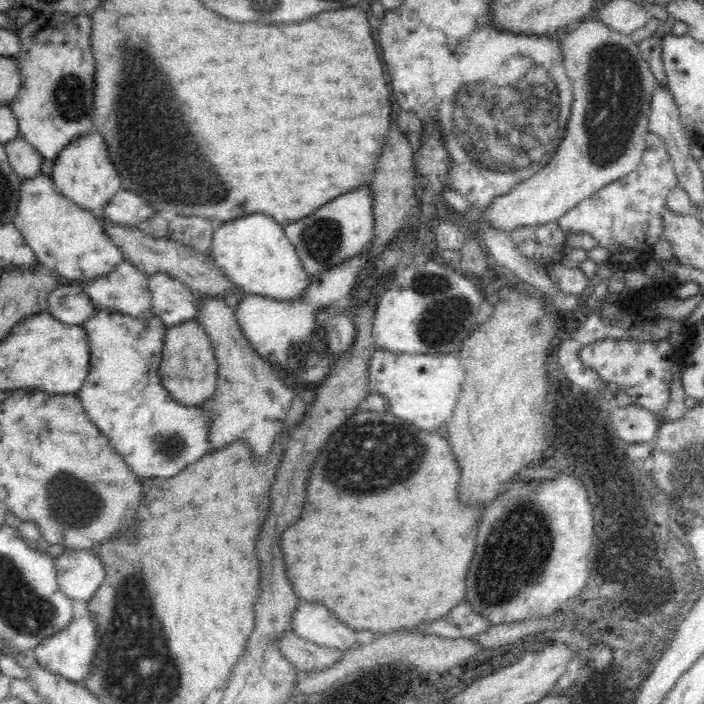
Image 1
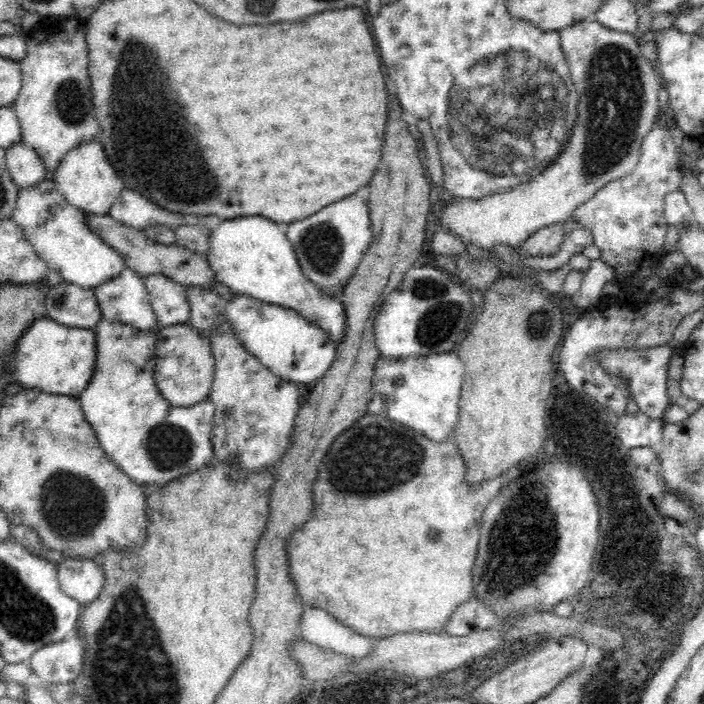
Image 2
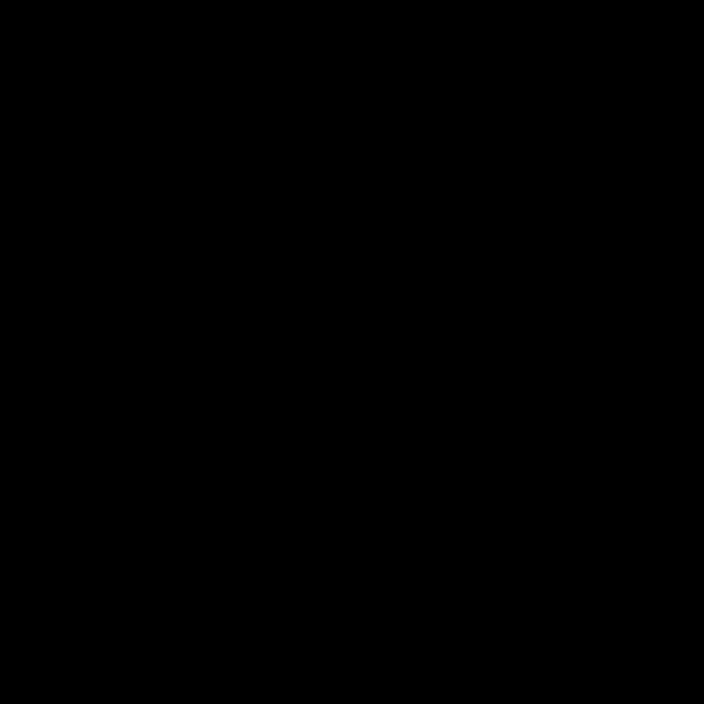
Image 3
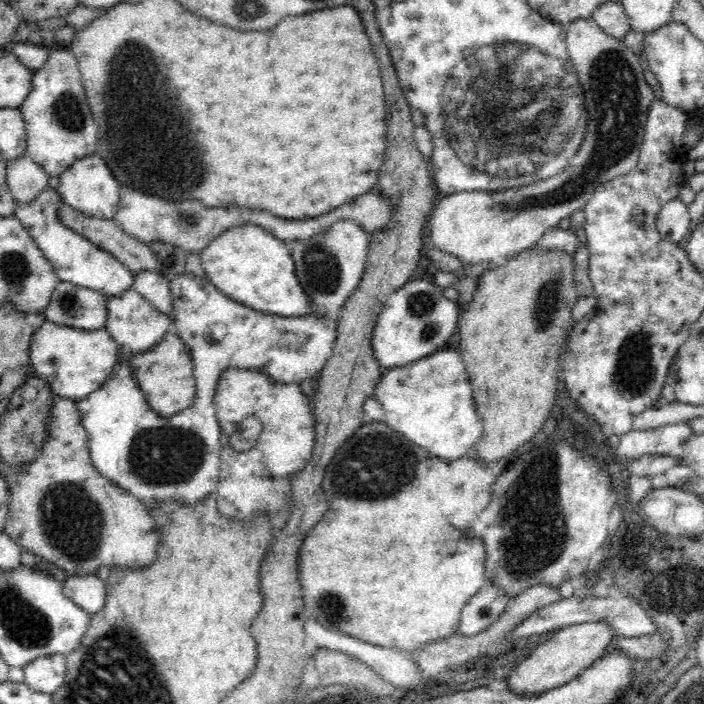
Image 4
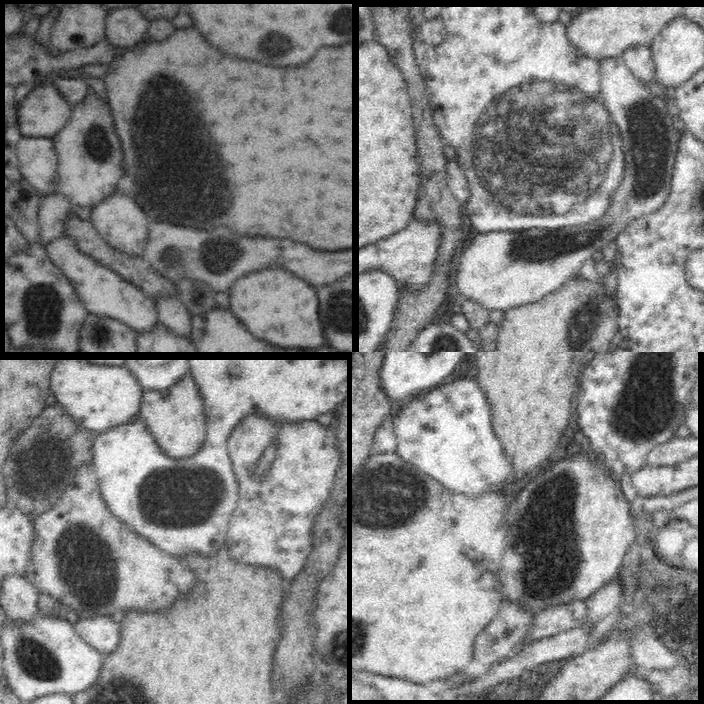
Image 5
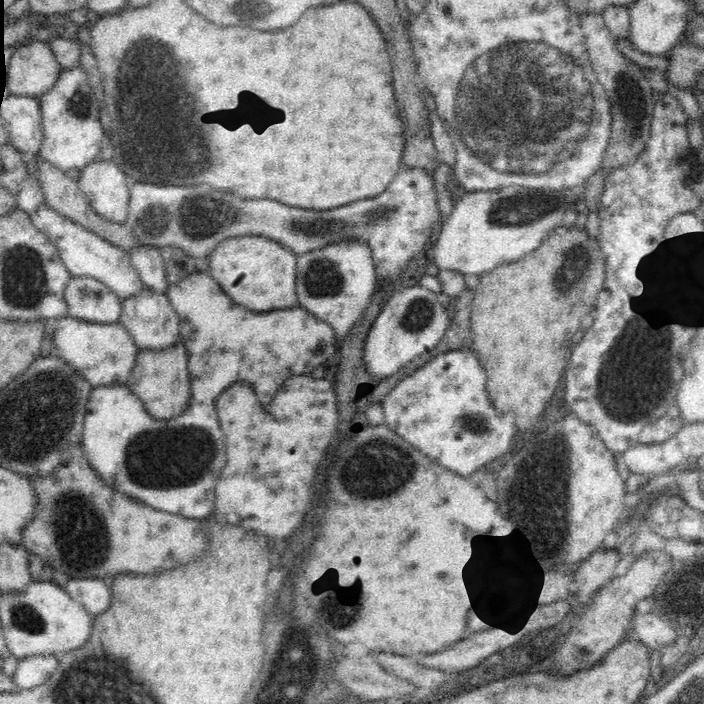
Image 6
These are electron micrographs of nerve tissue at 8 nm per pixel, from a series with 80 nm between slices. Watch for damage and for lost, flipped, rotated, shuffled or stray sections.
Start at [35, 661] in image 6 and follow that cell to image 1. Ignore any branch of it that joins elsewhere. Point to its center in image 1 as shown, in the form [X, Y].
[69, 655]

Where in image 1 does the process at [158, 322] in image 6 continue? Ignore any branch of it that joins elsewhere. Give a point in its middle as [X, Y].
[126, 290]

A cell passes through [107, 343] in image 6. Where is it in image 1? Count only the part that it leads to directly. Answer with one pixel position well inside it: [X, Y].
[41, 353]

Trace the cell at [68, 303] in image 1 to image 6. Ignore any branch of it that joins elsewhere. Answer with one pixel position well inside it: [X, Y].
[86, 299]

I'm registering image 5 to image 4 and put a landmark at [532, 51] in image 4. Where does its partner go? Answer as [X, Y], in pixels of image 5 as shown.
[564, 92]

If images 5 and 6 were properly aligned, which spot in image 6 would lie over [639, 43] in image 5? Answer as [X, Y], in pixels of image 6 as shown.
[621, 4]

